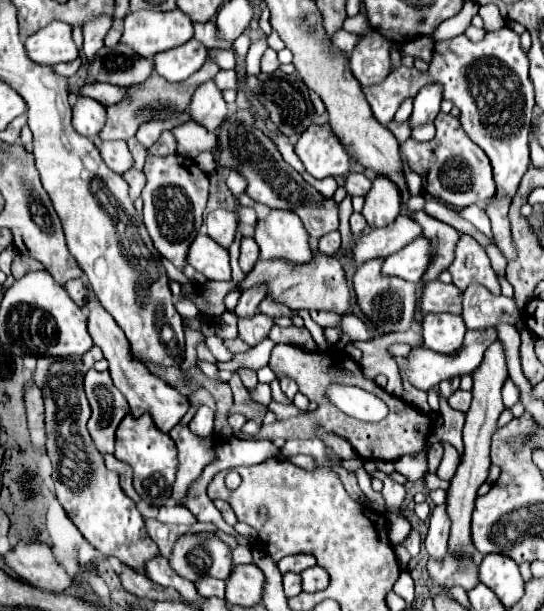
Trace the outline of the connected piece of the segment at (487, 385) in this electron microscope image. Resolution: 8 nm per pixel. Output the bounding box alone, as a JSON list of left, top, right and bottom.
[447,343,507,555]

